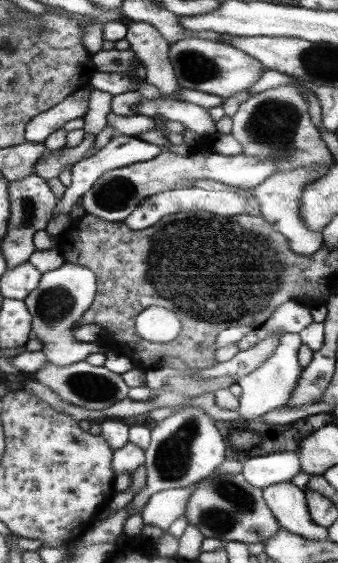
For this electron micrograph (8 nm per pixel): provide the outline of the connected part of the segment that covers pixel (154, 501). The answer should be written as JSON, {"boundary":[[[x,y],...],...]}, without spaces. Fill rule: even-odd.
{"boundary":[[[193,484],[154,493],[139,512],[143,516],[143,525],[154,525],[165,531],[169,530],[171,523],[184,515],[189,493],[193,493]]]}

